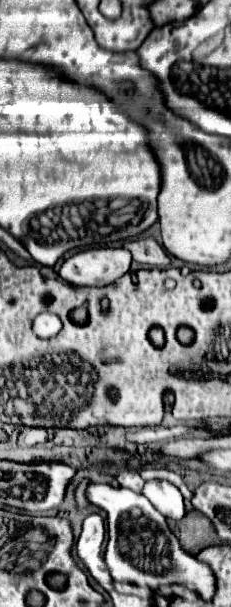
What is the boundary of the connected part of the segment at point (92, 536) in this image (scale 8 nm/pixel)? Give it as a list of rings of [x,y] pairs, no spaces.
[[[91,513],[83,521],[83,531],[77,541],[77,557],[83,561],[83,565],[93,577],[97,573],[97,581],[107,587],[107,591],[113,589],[111,575],[107,571],[107,565],[101,557],[101,545],[105,537],[105,523],[99,515]]]

